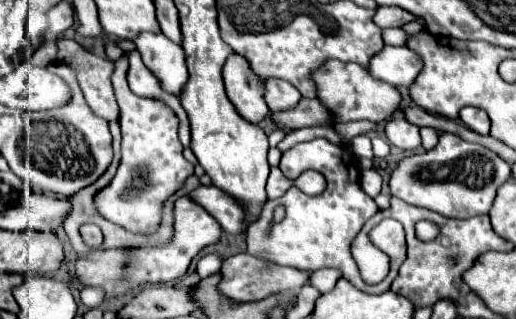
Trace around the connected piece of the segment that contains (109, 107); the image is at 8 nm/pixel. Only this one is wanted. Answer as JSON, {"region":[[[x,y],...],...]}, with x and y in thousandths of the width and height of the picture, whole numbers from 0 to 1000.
{"region":[[[114,122],[107,191],[134,197],[134,210],[149,223],[153,273],[184,361],[200,367],[203,379],[227,379],[231,335],[219,298],[215,266],[219,197],[211,185],[196,185],[172,166],[141,122]]]}

